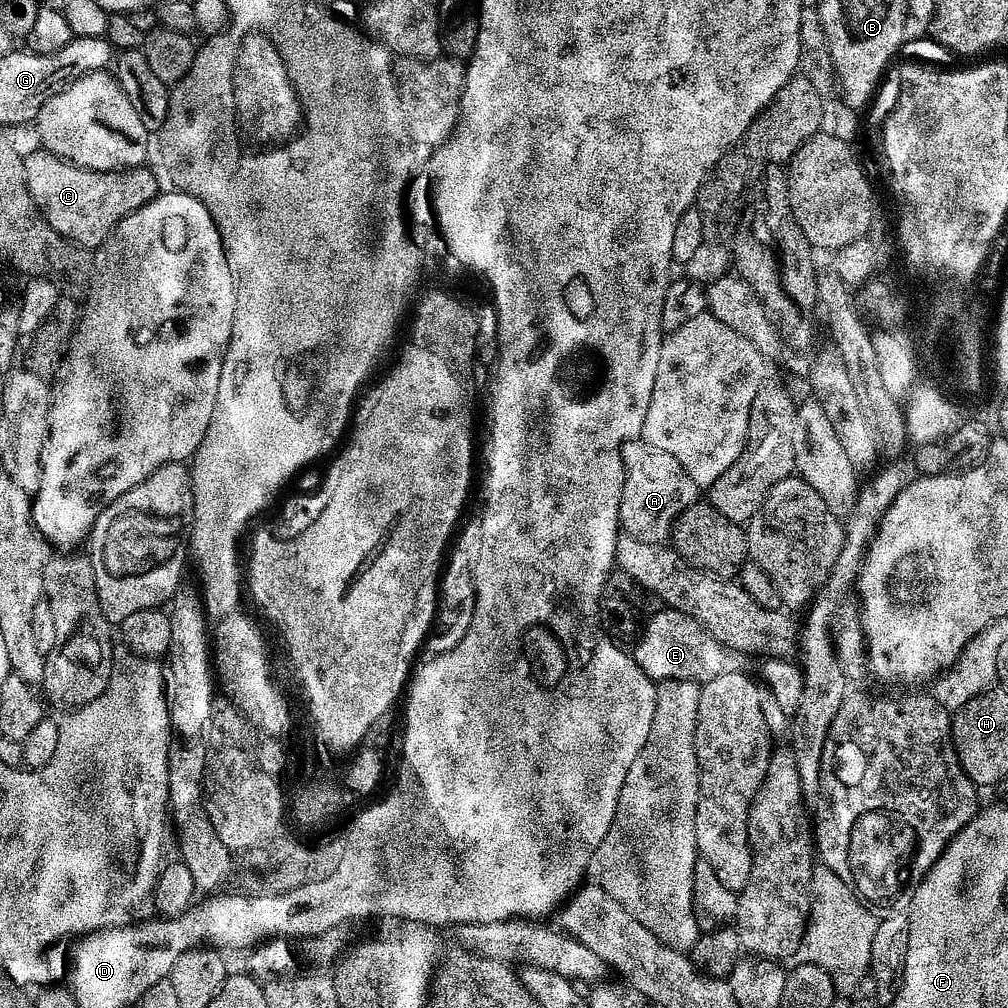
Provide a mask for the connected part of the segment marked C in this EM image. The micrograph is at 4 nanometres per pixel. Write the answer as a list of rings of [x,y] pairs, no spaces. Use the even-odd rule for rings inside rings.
[[[47,150],[24,156],[26,182],[33,202],[46,222],[64,239],[80,248],[98,250],[130,214],[142,210],[161,195],[162,187],[151,167],[126,168],[119,172],[91,172],[66,160],[59,160]]]

